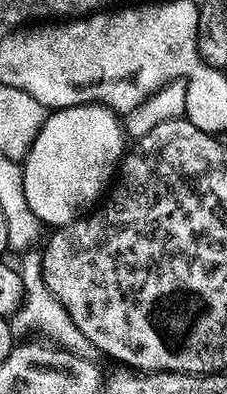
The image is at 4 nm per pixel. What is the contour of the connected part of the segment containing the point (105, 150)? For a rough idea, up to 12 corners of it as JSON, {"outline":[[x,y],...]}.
{"outline":[[109,106],[47,113],[21,163],[45,227],[75,222],[124,157]]}

